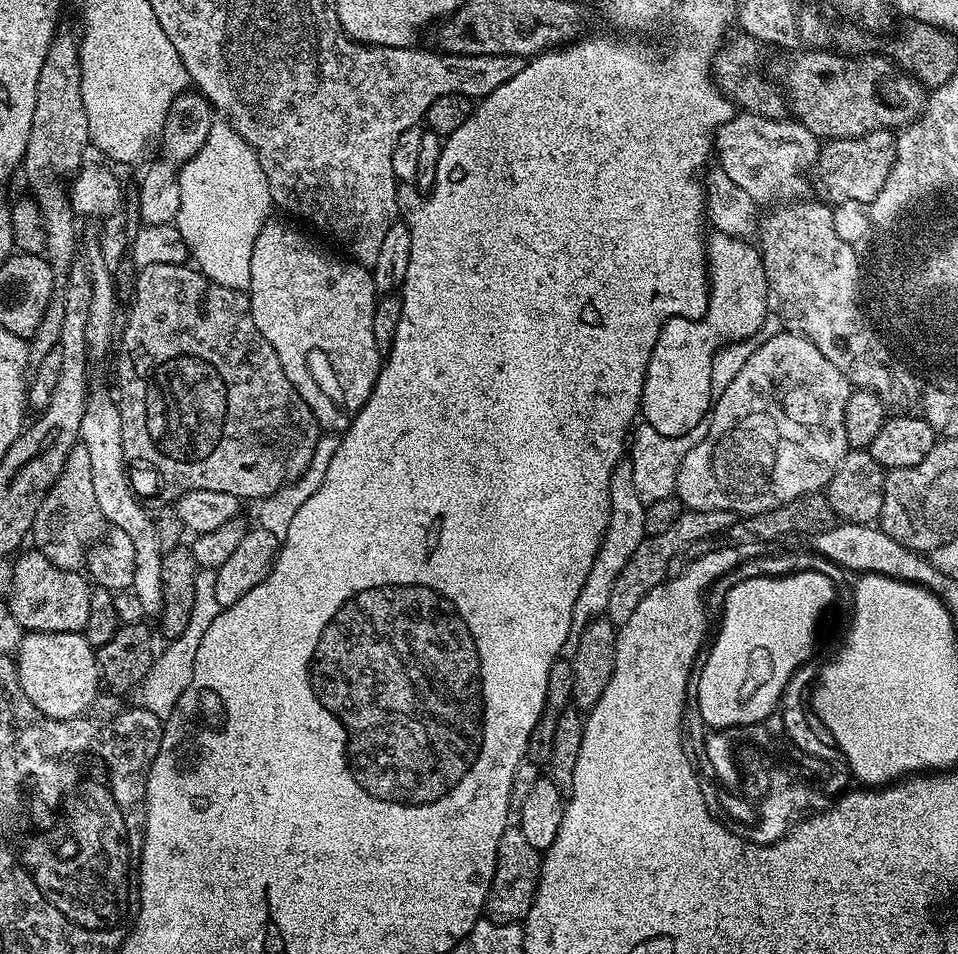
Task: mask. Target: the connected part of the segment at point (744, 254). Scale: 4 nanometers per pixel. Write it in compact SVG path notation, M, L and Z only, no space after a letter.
M722 232L709 235L706 240L708 258L708 309L698 320L687 320L675 316L660 327L660 336L656 339L650 362L646 366L646 378L642 386L640 412L643 423L654 426L663 436L684 436L690 430L701 427L702 421L709 415L714 403L714 385L712 382L712 360L716 349L737 340L755 337L756 332L769 319L770 299L764 287L764 257L759 247L737 236L727 236Z

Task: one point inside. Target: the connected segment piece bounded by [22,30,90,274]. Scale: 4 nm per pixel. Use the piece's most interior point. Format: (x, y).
(58, 138)

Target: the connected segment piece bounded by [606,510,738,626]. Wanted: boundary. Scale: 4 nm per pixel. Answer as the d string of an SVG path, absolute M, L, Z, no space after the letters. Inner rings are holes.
M684 510L681 511L678 522L670 526L670 530L662 530L662 534L653 536L645 535L638 550L634 550L634 554L626 557L620 573L612 580L612 589L608 592L607 619L617 626L624 624L626 618L634 614L638 602L642 602L642 598L646 598L646 594L650 594L650 590L654 590L654 586L658 586L669 575L668 567L672 560L677 559L694 542L716 538L719 532L720 535L727 533L737 520L735 512L726 510L698 510L697 512Z

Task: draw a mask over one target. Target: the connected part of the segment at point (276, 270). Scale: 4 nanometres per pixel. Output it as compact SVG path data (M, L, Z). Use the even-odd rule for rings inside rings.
M270 218L258 230L253 254L250 256L250 286L246 289L250 310L254 314L254 326L258 326L258 330L262 330L262 338L266 338L266 342L270 342L270 346L274 346L274 354L278 354L278 362L282 362L282 370L286 370L286 378L290 378L294 390L298 390L298 394L302 394L302 402L306 402L306 406L310 406L321 429L337 434L342 434L351 426L352 419L358 415L364 403L370 398L382 363L382 349L374 342L374 310L378 293L372 281L372 273L351 258L343 259L339 260L336 256L323 256L302 233L295 232L290 225L283 224L280 220Z

